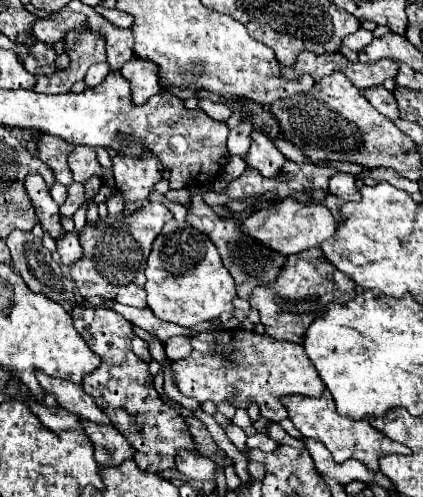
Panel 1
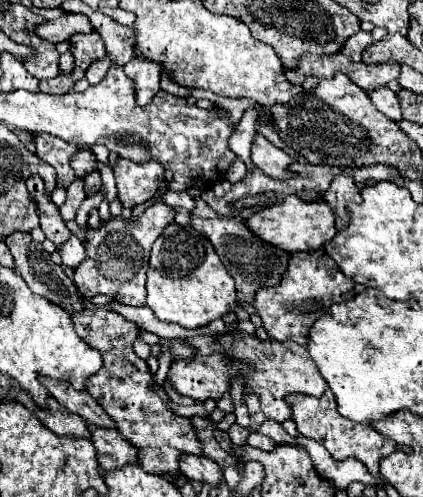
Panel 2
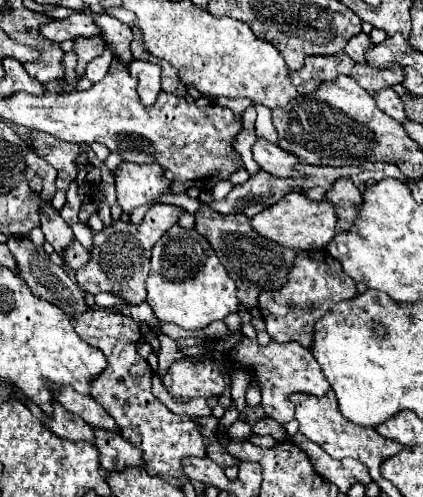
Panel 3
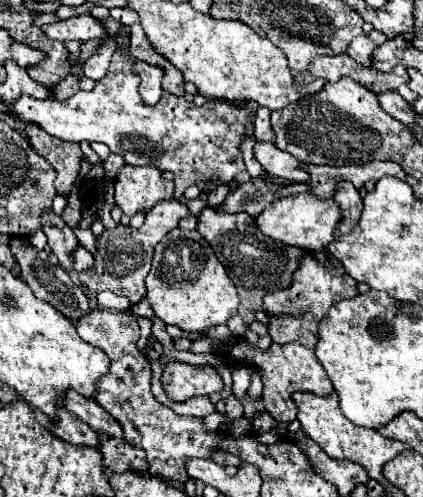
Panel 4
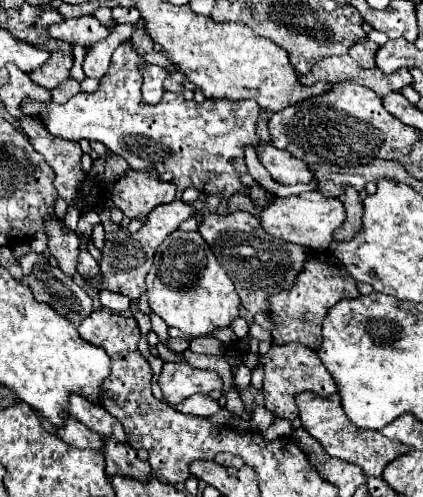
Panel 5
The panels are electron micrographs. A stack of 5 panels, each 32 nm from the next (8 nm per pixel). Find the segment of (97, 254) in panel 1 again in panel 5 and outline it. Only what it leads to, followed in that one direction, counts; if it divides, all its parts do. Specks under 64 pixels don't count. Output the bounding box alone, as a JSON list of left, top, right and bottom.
[82,200,194,300]

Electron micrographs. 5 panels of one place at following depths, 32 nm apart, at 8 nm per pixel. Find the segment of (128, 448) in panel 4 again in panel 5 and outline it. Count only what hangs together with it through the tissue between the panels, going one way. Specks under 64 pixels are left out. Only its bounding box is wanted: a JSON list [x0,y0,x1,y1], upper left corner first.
[104,440,150,480]

